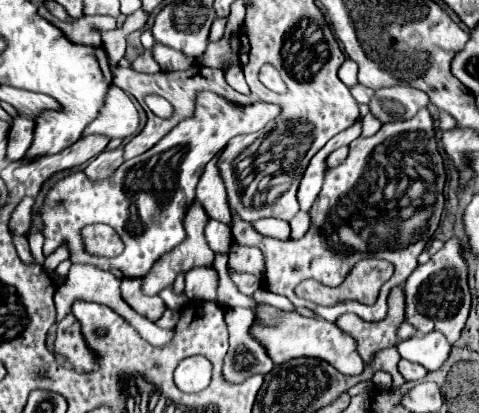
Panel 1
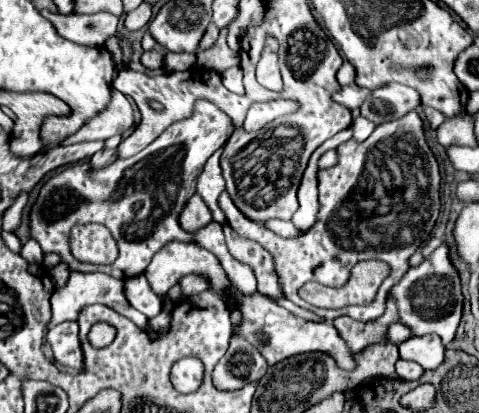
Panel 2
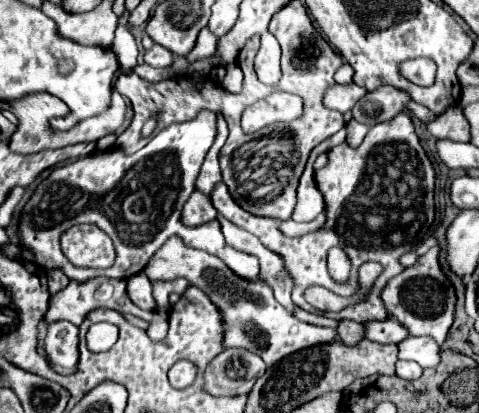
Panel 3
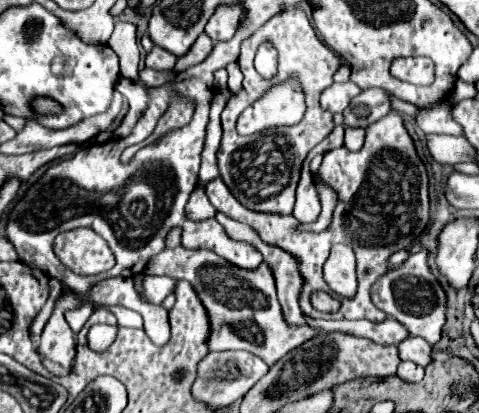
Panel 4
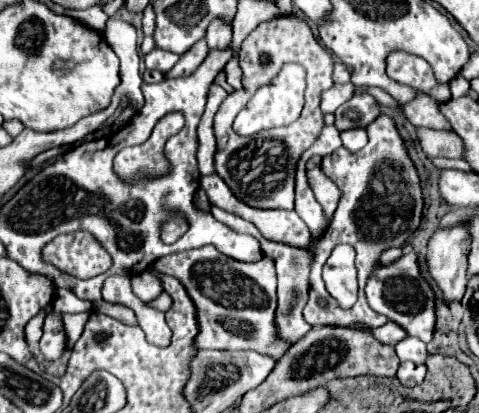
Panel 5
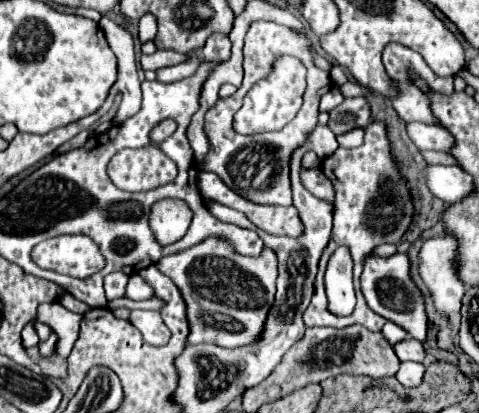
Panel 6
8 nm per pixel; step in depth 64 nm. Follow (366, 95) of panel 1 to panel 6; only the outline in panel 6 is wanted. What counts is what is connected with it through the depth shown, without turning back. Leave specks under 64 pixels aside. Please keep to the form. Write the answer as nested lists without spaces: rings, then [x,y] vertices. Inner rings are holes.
[[[332,88],[330,92],[326,92],[326,94],[322,96],[322,100],[320,100],[320,110],[322,110],[322,112],[330,112],[330,110],[336,108],[342,100],[344,100],[344,96],[342,96],[336,88]]]

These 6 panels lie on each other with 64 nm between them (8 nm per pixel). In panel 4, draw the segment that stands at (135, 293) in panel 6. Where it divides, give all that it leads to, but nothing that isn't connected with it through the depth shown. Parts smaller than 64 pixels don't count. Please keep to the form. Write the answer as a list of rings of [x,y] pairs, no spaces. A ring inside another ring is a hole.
[[[142,274],[142,294],[152,304],[160,304],[174,290],[174,284],[176,284],[176,280],[168,278],[168,276]]]

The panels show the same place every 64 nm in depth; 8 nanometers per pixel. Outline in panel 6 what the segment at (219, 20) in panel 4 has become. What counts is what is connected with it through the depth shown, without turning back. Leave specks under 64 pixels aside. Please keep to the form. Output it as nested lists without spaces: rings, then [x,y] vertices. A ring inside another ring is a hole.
[[[212,34],[204,48],[202,48],[202,56],[204,56],[204,62],[226,62],[230,58],[230,40],[228,36],[220,36],[220,34]]]

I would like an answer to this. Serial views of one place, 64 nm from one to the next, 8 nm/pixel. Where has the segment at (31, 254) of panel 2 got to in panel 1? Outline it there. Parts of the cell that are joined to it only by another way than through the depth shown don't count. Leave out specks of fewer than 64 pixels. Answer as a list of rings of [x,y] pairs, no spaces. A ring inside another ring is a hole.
[[[40,232],[32,234],[32,236],[28,238],[28,242],[30,242],[30,254],[34,256],[34,260],[36,260],[36,262],[42,262],[42,260],[44,260],[44,256],[42,256],[42,252],[40,252],[40,248],[42,248],[42,242],[44,242],[42,234],[40,234]]]

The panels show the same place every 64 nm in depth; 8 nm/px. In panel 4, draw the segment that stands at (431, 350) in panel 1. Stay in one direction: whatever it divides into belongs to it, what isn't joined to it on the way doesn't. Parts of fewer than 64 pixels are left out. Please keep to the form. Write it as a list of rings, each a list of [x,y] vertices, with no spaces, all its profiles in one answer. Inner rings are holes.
[[[408,336],[406,340],[402,340],[398,344],[398,352],[400,352],[400,360],[412,360],[412,362],[416,362],[420,366],[426,366],[430,362],[432,346],[422,338]]]

